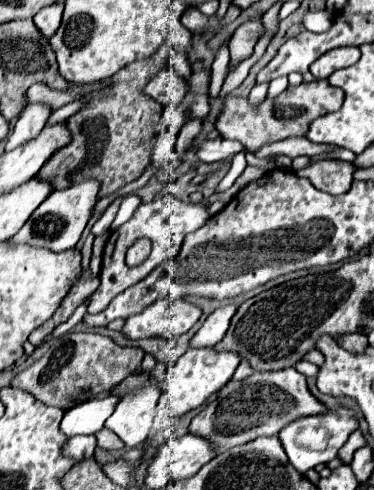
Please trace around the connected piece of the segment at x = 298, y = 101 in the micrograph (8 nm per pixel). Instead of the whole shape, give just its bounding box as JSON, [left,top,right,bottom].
[216,80,344,152]

